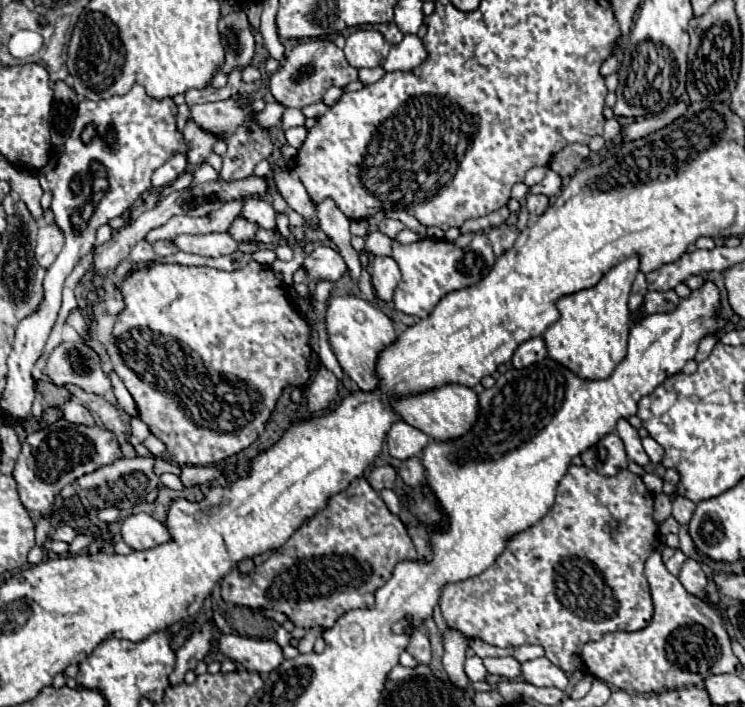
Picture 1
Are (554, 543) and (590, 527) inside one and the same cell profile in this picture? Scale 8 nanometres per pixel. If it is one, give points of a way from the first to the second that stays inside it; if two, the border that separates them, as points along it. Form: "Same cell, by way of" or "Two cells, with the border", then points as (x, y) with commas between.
Same cell, by way of (570, 553), (582, 537)

